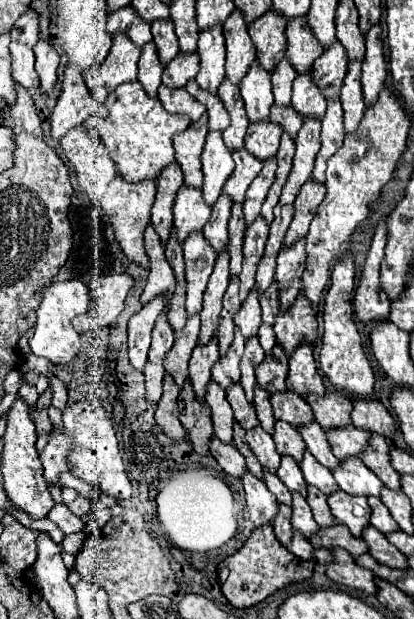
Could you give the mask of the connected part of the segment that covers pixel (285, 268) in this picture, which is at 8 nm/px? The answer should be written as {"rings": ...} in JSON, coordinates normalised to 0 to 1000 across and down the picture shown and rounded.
{"rings":[[[737,386],[679,402],[669,412],[664,454],[674,460],[674,499],[688,502],[722,477],[722,447],[737,435]]]}

